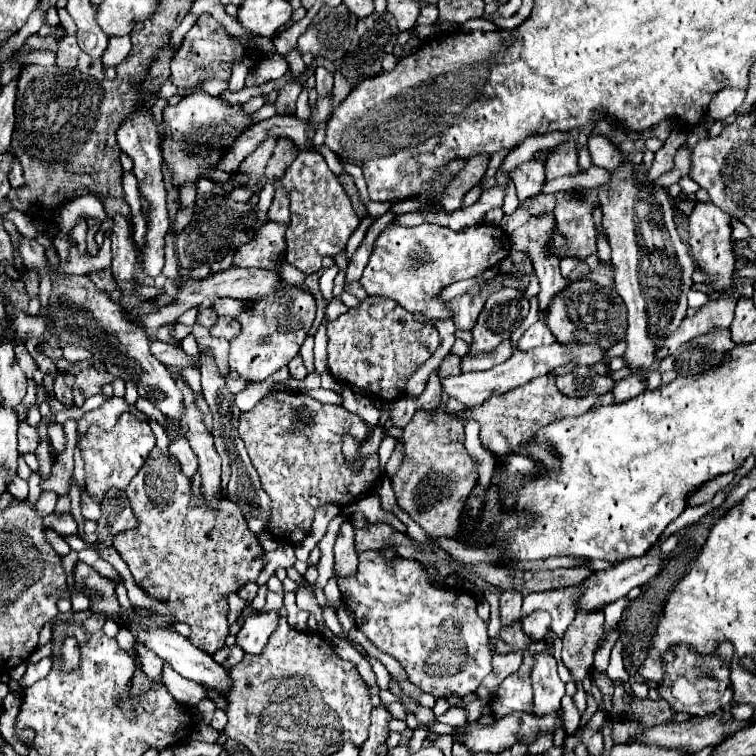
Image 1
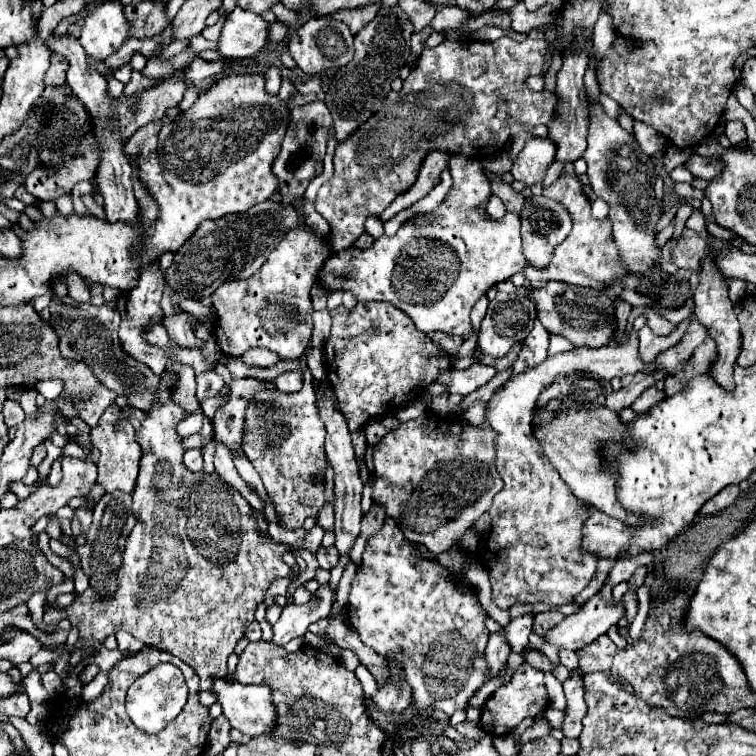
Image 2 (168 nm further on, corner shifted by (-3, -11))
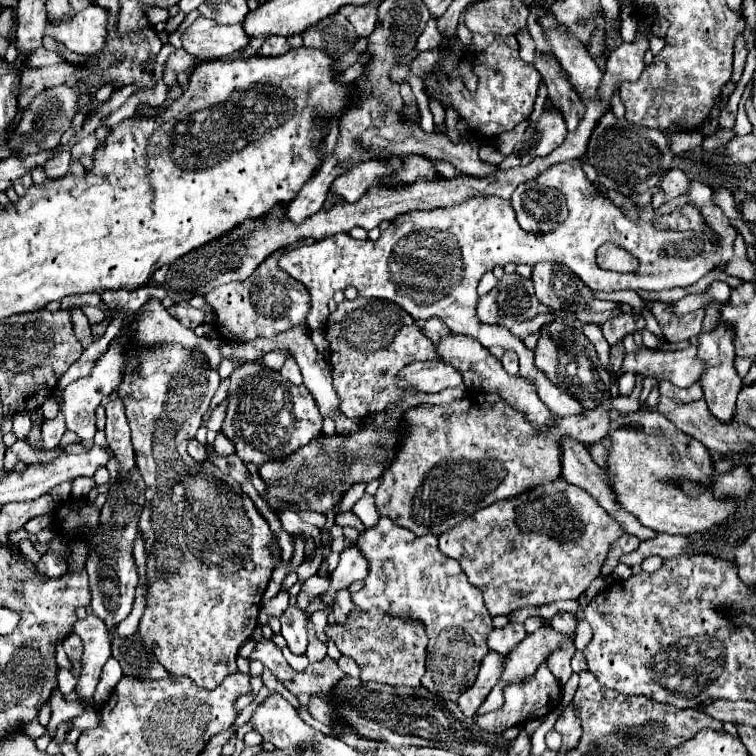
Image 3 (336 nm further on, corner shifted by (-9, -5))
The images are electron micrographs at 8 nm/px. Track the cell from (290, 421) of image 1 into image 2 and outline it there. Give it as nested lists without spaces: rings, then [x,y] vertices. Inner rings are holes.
[[[303,369],[305,385],[297,393],[257,393],[251,399],[251,405],[247,407],[245,415],[245,431],[243,431],[243,453],[253,463],[255,471],[261,475],[269,499],[275,503],[277,515],[279,515],[279,527],[281,529],[299,529],[303,527],[305,517],[317,515],[321,507],[325,505],[325,479],[317,481],[317,475],[325,475],[327,471],[327,459],[325,459],[325,423],[319,417],[317,399],[311,385],[311,373],[309,369]]]

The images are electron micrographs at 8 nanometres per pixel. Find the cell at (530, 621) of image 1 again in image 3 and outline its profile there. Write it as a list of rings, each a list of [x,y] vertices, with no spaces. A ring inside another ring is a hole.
[[[557,613],[553,619],[551,619],[551,627],[559,633],[567,633],[567,635],[573,635],[575,629],[577,629],[577,617],[573,613]]]

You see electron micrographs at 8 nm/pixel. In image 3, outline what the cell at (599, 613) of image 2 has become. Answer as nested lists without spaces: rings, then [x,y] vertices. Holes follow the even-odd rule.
[[[541,627],[535,633],[527,635],[519,645],[515,645],[507,653],[503,661],[503,673],[501,673],[499,683],[507,687],[513,683],[531,679],[537,667],[557,649],[559,641],[565,641],[565,639],[573,639],[573,637],[561,635],[553,631],[551,627]]]

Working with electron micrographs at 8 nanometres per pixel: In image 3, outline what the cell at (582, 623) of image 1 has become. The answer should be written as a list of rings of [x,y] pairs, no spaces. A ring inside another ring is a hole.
[[[571,703],[567,705],[567,709],[559,717],[559,721],[555,723],[555,731],[561,733],[561,737],[563,737],[561,751],[575,749],[575,745],[579,741],[579,721],[575,721],[575,709],[571,709]]]

